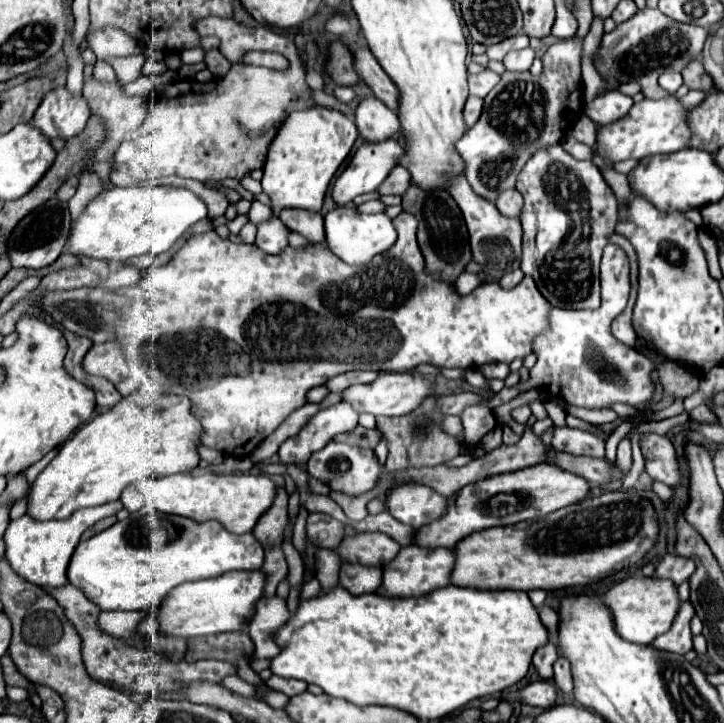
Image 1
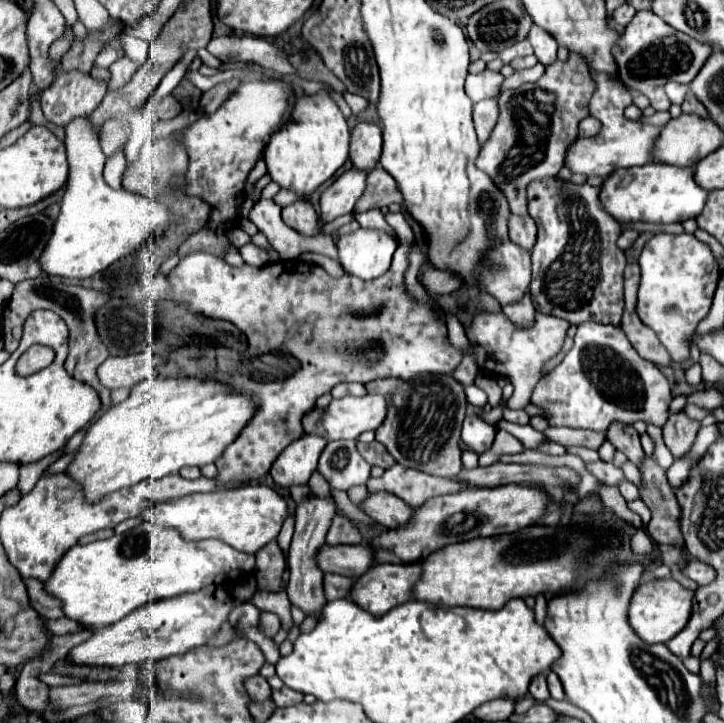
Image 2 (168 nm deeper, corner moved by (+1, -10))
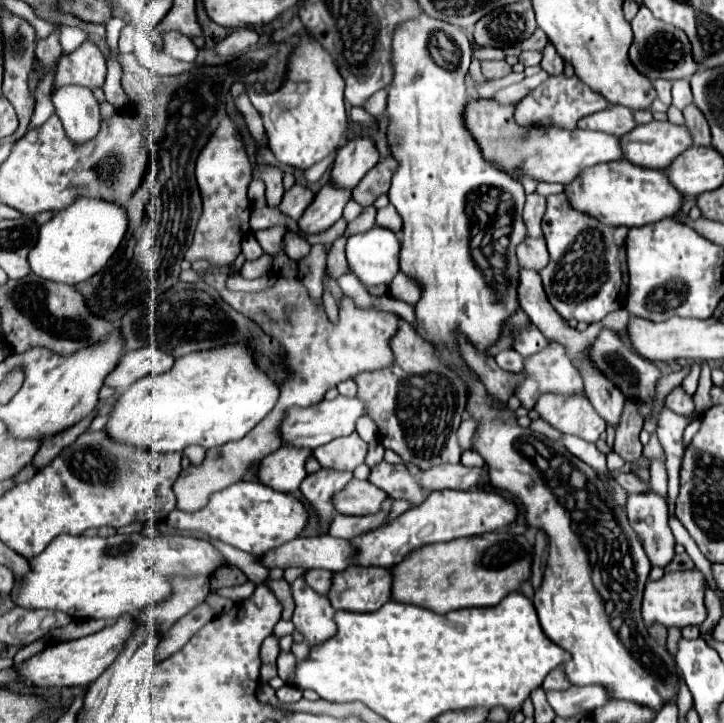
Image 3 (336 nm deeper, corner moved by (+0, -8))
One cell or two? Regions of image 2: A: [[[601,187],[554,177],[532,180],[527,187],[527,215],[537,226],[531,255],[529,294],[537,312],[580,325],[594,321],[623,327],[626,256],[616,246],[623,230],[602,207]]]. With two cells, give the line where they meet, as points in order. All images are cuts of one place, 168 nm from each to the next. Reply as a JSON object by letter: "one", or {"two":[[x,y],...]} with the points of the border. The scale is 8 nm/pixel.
{"A":"one"}

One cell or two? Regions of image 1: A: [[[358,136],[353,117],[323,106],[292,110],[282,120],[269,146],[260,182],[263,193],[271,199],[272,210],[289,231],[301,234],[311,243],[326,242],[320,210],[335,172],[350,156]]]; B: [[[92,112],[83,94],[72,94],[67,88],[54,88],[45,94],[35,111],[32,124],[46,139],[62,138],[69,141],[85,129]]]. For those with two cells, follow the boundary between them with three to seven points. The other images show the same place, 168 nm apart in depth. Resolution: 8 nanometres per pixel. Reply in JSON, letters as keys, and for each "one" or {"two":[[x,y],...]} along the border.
{"A":{"two":[[319,212],[298,207],[283,207],[276,213]]},"B":"one"}

